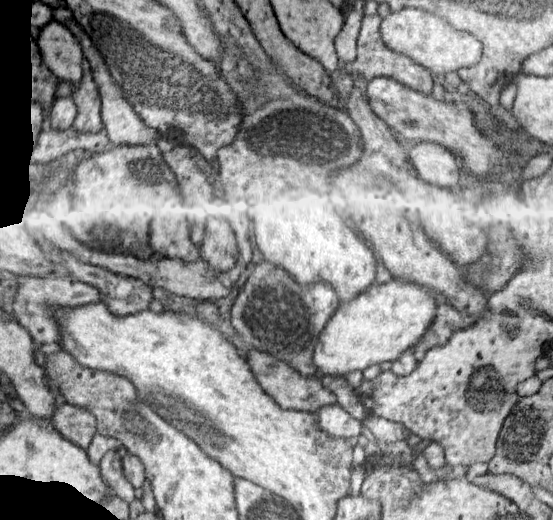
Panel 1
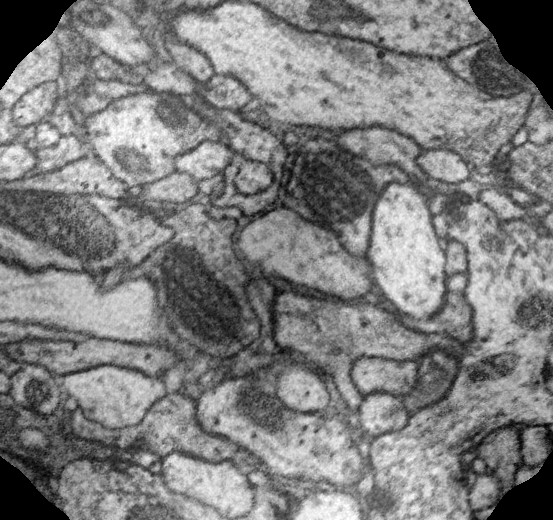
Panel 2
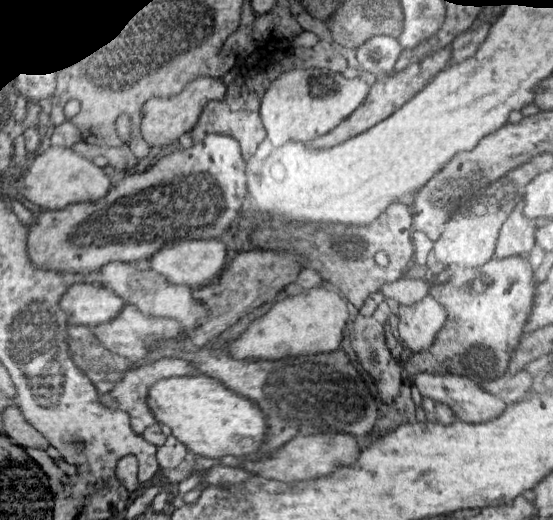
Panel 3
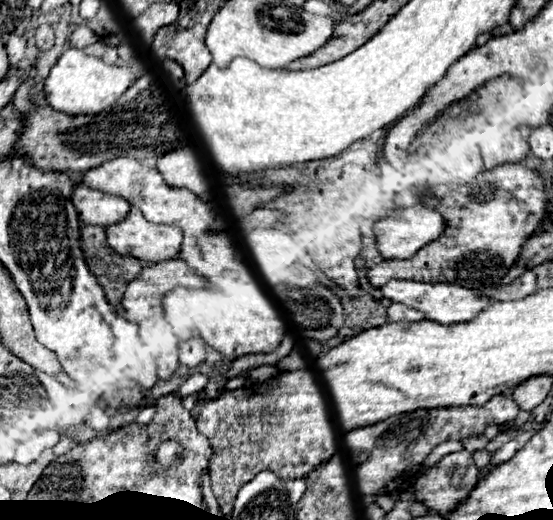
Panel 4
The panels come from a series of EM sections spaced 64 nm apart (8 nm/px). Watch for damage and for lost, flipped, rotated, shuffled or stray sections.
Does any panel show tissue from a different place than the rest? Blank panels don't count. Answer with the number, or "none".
none

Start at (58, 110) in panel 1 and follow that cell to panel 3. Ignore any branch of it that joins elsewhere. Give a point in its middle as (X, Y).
(550, 237)

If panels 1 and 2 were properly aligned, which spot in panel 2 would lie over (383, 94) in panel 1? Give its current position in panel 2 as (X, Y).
(220, 405)

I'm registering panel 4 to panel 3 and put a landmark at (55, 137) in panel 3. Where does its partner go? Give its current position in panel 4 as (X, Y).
(72, 40)

